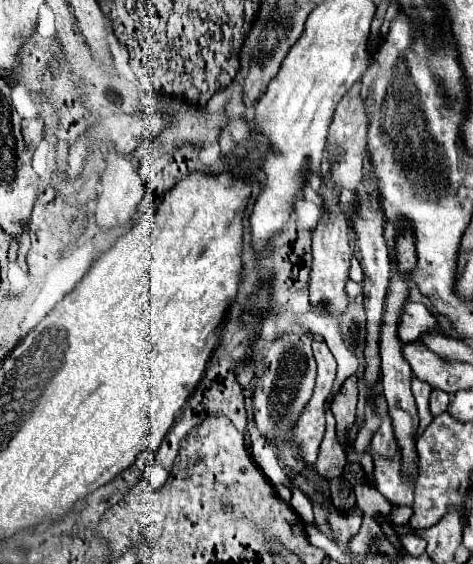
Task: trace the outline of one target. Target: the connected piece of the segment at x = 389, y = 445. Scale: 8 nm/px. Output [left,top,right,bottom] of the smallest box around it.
[370,417,398,459]

